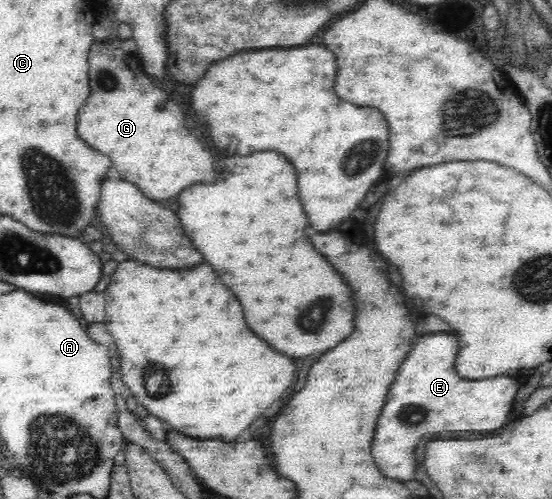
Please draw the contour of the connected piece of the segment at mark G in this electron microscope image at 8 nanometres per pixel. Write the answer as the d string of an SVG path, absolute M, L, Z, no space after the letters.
M105 40L96 41L92 45L89 57L88 77L92 91L90 91L88 101L80 111L78 133L82 133L84 141L90 145L90 148L94 147L100 153L108 155L114 161L114 165L120 165L114 169L126 181L132 181L134 185L138 185L142 189L142 193L155 202L178 195L188 185L216 181L212 153L208 149L204 149L204 145L188 131L184 113L178 109L178 105L172 103L166 97L166 93L156 87L152 78L142 73L143 70L140 68L136 55L129 55L122 48L114 48Z

